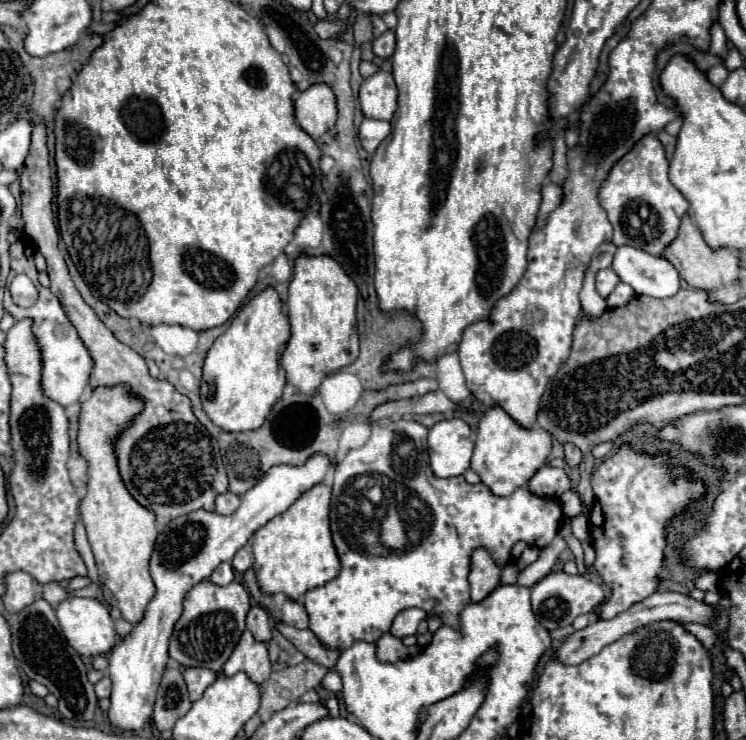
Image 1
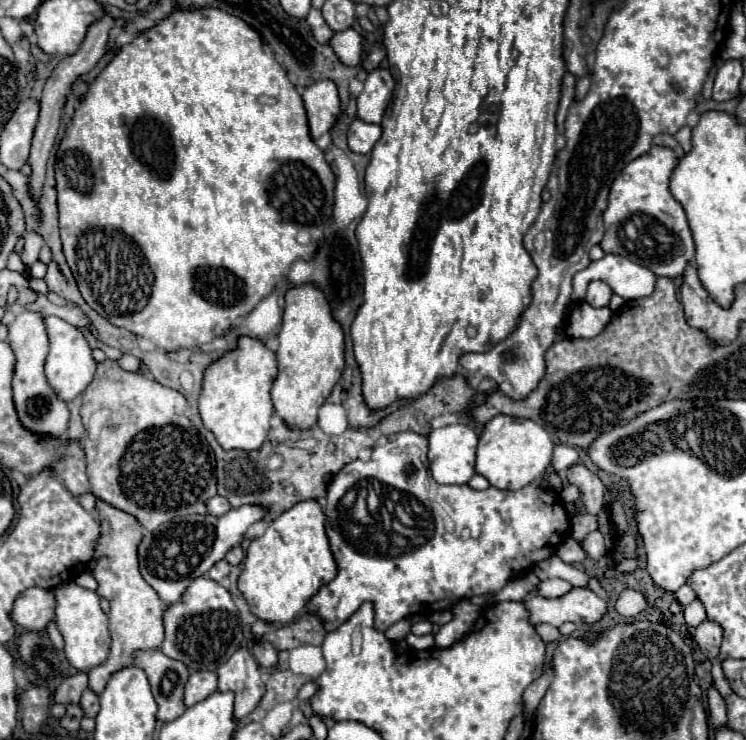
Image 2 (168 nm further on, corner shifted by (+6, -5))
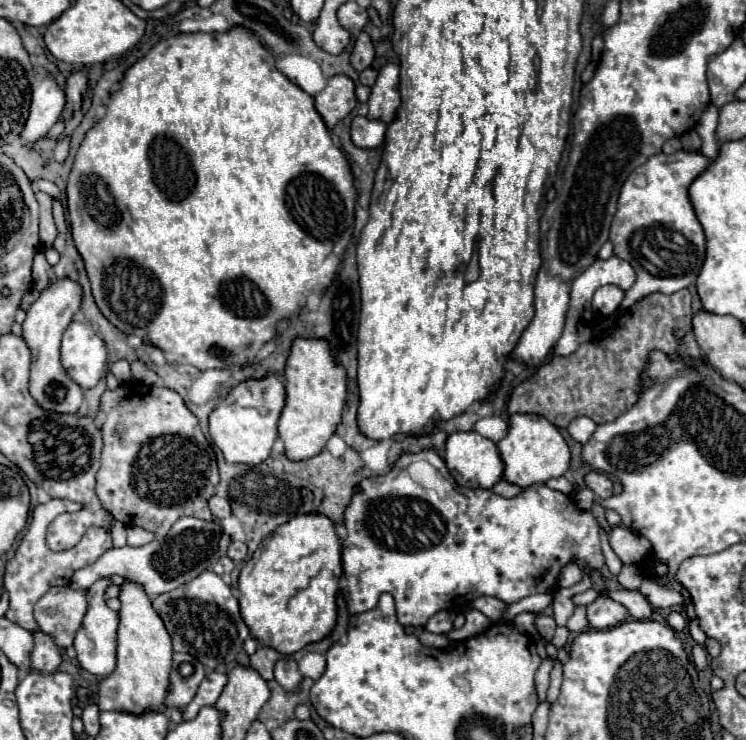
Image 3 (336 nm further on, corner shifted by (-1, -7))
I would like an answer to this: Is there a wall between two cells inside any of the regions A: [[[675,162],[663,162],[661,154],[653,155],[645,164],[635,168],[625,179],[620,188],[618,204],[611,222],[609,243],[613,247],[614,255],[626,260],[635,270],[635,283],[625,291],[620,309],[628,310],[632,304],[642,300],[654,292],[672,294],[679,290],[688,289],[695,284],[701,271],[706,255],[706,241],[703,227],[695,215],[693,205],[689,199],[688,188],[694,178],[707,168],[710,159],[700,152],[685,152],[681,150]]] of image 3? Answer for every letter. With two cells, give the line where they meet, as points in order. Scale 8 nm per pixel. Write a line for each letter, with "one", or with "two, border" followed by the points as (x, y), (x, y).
A: one

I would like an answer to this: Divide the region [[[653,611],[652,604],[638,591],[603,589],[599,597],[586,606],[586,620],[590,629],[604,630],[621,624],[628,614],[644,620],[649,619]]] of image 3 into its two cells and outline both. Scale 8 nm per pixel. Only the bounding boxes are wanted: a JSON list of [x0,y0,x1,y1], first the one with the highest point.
[[600,589,655,620],[586,595,628,630]]

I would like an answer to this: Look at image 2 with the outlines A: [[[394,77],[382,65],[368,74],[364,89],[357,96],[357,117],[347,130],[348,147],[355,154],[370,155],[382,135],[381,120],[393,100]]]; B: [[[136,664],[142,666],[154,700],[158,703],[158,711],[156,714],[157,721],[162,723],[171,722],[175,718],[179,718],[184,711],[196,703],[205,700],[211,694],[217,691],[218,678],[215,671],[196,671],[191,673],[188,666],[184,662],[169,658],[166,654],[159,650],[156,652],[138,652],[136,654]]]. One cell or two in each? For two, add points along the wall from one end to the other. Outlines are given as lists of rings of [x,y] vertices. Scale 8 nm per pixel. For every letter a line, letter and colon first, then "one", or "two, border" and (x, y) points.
A: two, border (356, 117), (368, 122), (380, 125)
B: two, border (191, 673), (187, 678), (183, 692), (183, 704), (187, 708)

